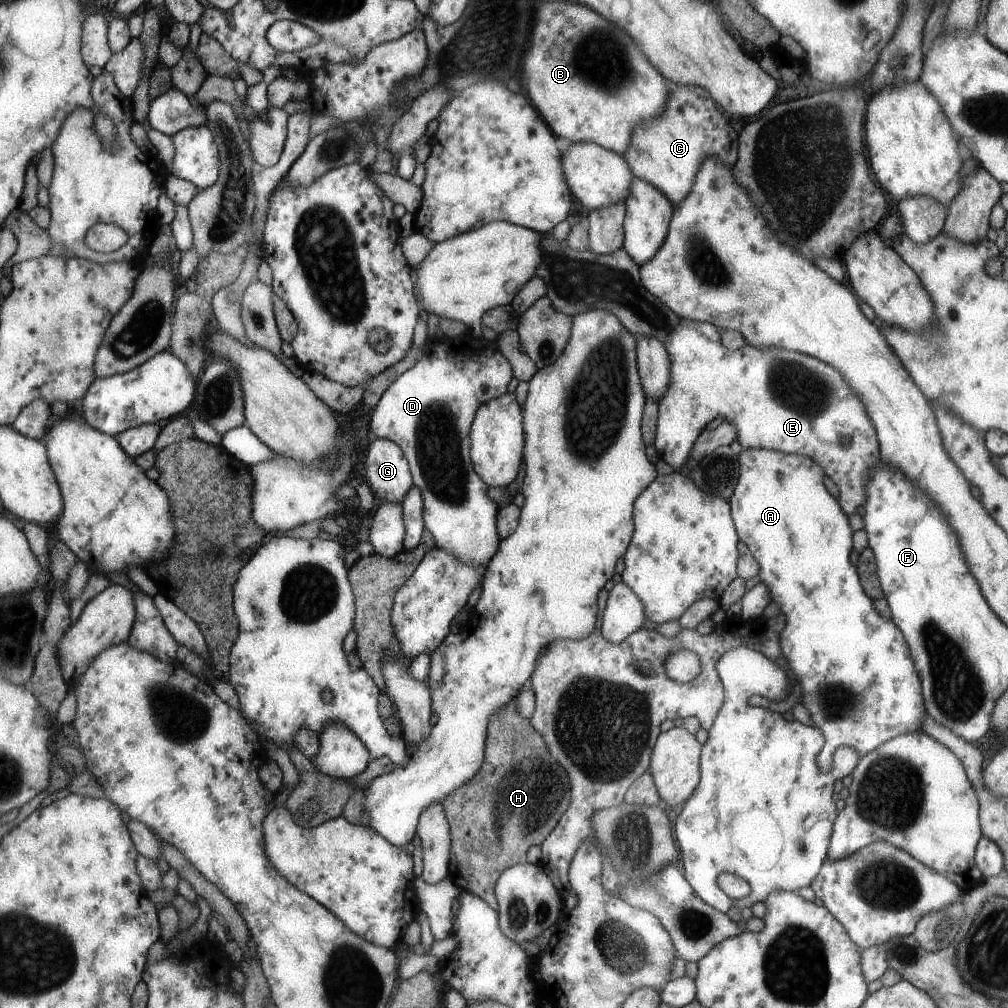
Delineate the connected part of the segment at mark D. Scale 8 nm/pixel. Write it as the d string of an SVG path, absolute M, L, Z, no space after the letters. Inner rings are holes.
M471 328L471 330L462 336L456 336L462 338L460 340L461 344L450 345L450 337L446 338L442 336L441 338L434 338L432 340L432 346L429 347L429 351L420 357L420 360L404 375L401 375L400 378L396 380L389 387L389 390L382 395L380 402L376 407L373 408L373 414L370 416L369 421L369 434L372 439L376 438L388 438L392 442L396 442L398 446L402 448L406 460L409 462L410 472L413 478L413 486L418 488L418 491L422 492L425 502L425 528L428 528L434 536L434 540L437 541L437 546L450 552L452 556L456 556L458 560L462 560L462 564L466 566L472 566L472 568L478 568L478 570L488 570L490 560L494 555L497 554L497 551L500 550L499 545L501 542L501 537L497 531L497 517L500 512L498 504L494 500L490 500L488 496L489 486L482 482L482 477L476 474L474 470L474 465L472 464L471 459L471 440L470 440L470 429L476 416L476 411L482 404L488 402L491 398L499 397L506 392L506 386L508 382L512 380L512 365L509 360L506 358L505 354L500 351L500 348L496 348L494 344L490 344L492 340L486 340L482 337L480 333L477 332L477 329Z

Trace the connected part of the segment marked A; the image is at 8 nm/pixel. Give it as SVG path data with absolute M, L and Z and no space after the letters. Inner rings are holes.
M744 448L739 455L740 478L734 489L734 494L730 498L730 504L734 504L734 520L738 520L737 532L741 535L742 542L747 544L750 555L752 555L760 566L760 582L764 582L770 590L770 600L776 602L780 606L780 612L786 614L788 626L782 632L782 654L786 656L786 660L790 660L790 668L796 674L798 682L802 684L802 702L810 712L813 726L822 730L825 734L825 746L821 750L818 760L822 760L823 768L827 768L832 763L832 758L836 748L840 746L850 746L854 748L860 756L866 756L868 752L872 752L874 748L878 748L880 744L884 744L900 734L906 732L916 732L922 729L922 722L928 713L925 707L924 696L922 696L922 682L920 676L914 668L914 660L910 656L908 644L900 632L900 628L890 620L884 618L882 614L878 614L878 610L872 604L872 598L864 592L860 576L856 566L850 560L850 552L852 552L852 528L848 524L848 515L842 512L843 508L838 506L838 502L832 498L832 494L824 488L824 469L816 460L806 458L800 454L790 454L770 449Z

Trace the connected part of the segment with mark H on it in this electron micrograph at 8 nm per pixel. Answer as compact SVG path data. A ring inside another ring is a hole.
M516 698L502 706L490 719L488 739L485 747L485 762L464 786L454 788L443 801L444 814L450 829L449 877L462 891L476 894L498 910L498 899L494 894L500 876L516 864L526 863L526 850L545 842L553 828L561 822L562 815L570 806L571 779L565 768L550 756L549 746L542 734L534 728L532 720L520 716Z

